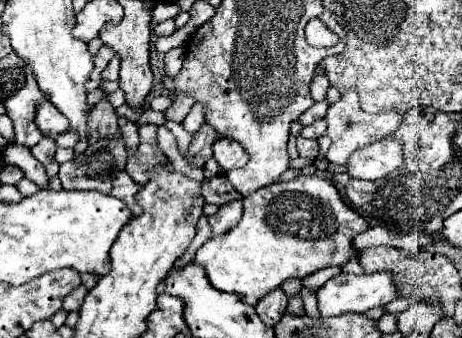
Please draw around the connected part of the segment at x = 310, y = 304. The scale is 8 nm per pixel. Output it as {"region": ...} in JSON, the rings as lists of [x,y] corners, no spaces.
{"region":[[[302,289],[302,299],[304,299],[304,309],[306,309],[306,315],[308,317],[314,317],[314,319],[320,319],[320,311],[316,307],[316,295],[308,289]]]}

